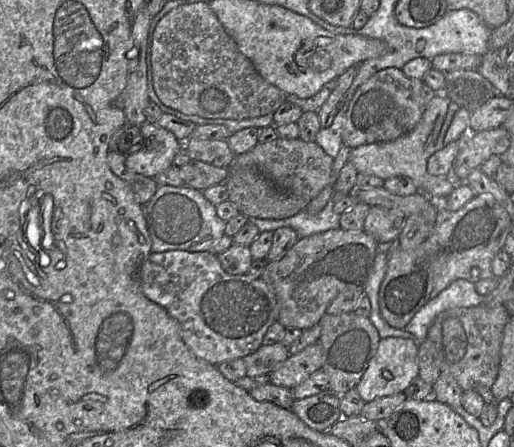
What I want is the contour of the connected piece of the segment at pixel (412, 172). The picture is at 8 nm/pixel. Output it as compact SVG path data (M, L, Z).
M436 93L428 103L420 121L408 133L392 141L375 142L358 146L350 151L349 159L358 173L377 176L383 180L407 176L413 180L418 192L432 200L444 200L451 194L458 181L446 176L433 176L427 171L428 158L453 141L464 140L470 133L471 112L460 107L442 93Z

